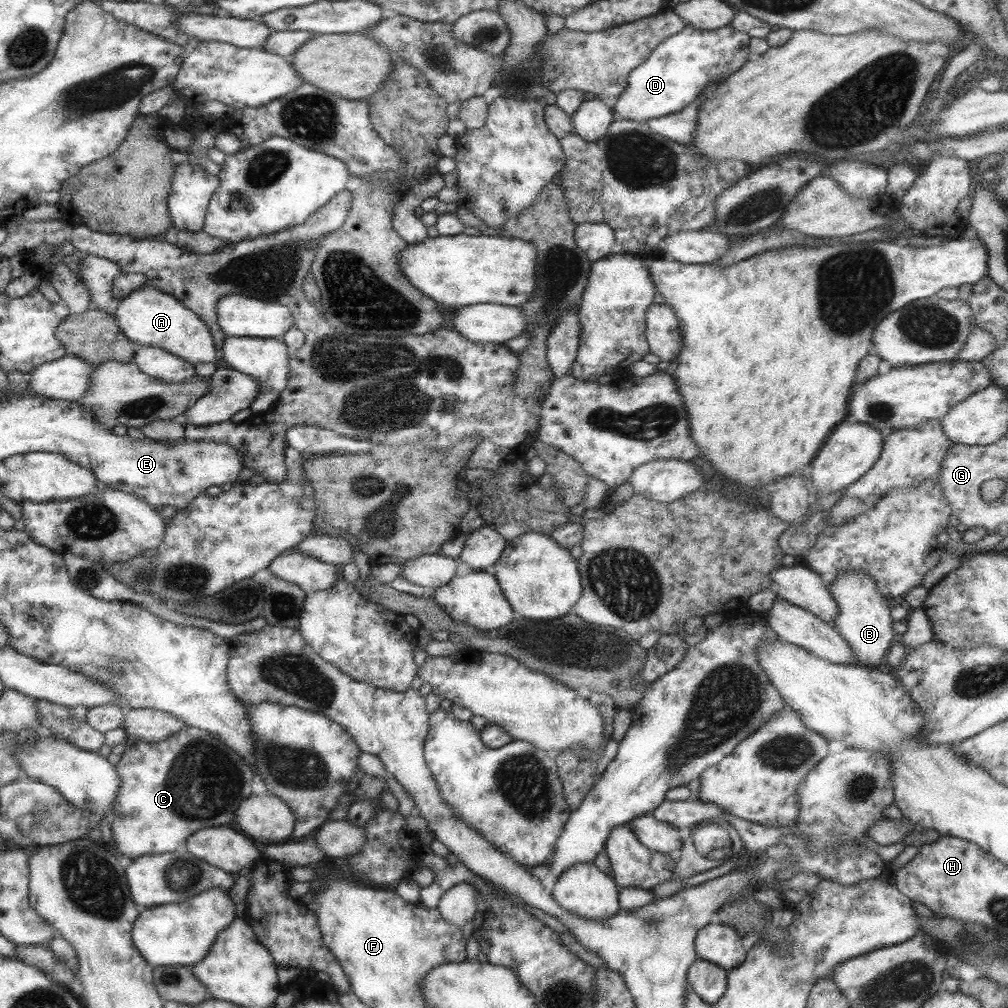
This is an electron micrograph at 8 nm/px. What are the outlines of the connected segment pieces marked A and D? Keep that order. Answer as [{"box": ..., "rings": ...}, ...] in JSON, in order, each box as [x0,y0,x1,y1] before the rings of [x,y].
[{"box":[114,284,218,365],"rings":[[[146,284],[144,288],[134,290],[122,298],[114,311],[114,321],[118,329],[138,347],[153,346],[167,350],[193,365],[197,362],[214,362],[218,360],[212,334],[204,325],[199,314],[188,310],[180,300],[170,294],[157,290]]]},{"box":[612,24,750,123],"rings":[[[687,24],[678,34],[673,34],[656,46],[648,59],[628,75],[628,85],[612,108],[615,118],[646,123],[682,110],[696,100],[706,85],[716,84],[716,79],[725,80],[746,64],[750,53],[749,43],[749,34],[734,30],[730,25],[716,30],[700,30]]]}]

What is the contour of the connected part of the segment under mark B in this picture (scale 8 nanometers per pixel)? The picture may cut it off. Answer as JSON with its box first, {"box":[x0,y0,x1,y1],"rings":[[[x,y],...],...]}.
{"box":[828,570,899,668],"rings":[[[863,570],[842,571],[828,585],[830,594],[838,606],[838,614],[834,617],[832,624],[835,625],[840,636],[846,639],[848,646],[852,647],[857,664],[878,668],[885,662],[894,642],[899,639],[892,630],[890,600],[876,589],[876,581]]]}

